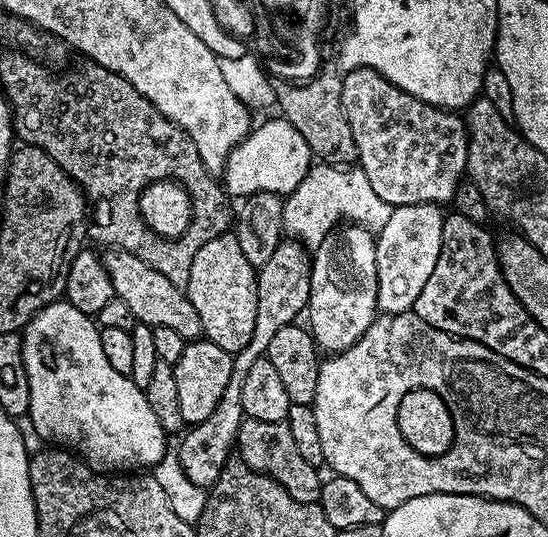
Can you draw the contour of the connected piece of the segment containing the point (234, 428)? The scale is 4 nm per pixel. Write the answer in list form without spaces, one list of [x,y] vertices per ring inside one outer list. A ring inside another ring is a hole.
[[[296,239],[282,240],[281,244],[275,247],[275,255],[267,259],[257,269],[257,306],[255,307],[255,335],[251,335],[251,343],[243,347],[243,351],[233,354],[233,366],[231,367],[231,379],[227,379],[227,387],[223,391],[223,399],[215,407],[215,411],[201,425],[194,425],[188,430],[189,434],[181,441],[181,446],[176,446],[175,452],[179,455],[179,463],[183,463],[183,472],[187,474],[187,479],[195,483],[198,487],[203,487],[207,491],[213,488],[223,475],[223,467],[229,462],[231,454],[237,444],[237,432],[241,422],[245,420],[243,411],[243,383],[247,380],[247,375],[251,372],[251,366],[266,356],[271,347],[271,338],[280,331],[282,327],[294,324],[297,317],[306,312],[309,303],[309,292],[311,291],[311,253],[306,246]]]

